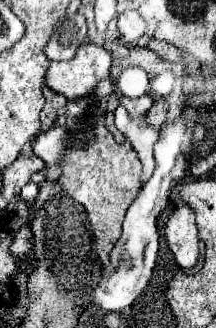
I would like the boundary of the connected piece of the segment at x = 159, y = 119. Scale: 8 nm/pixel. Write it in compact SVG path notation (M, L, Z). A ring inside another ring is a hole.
M164 100L154 102L154 106L148 110L148 120L156 128L160 128L166 122L166 102Z

